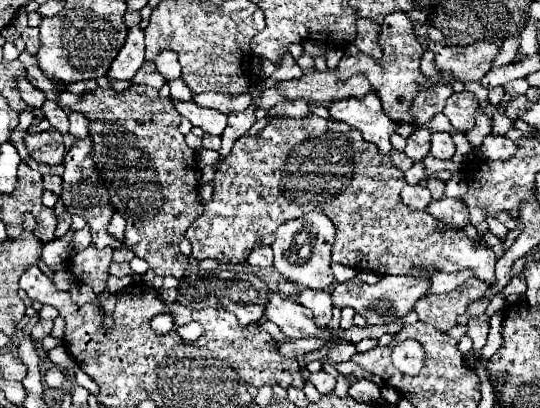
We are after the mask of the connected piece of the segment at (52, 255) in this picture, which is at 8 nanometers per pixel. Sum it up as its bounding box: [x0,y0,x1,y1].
[42,230,75,270]

